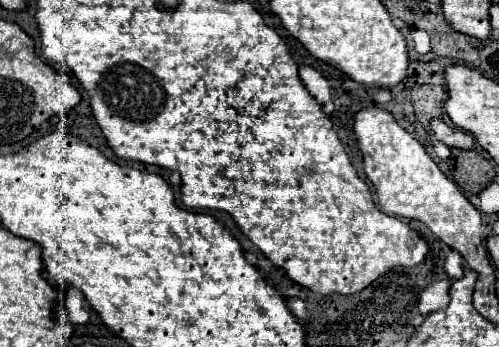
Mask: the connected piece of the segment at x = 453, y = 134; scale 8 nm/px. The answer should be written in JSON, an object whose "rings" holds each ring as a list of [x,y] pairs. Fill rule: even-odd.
{"rings":[[[433,119],[431,129],[433,129],[435,137],[449,147],[459,147],[459,149],[471,149],[473,147],[473,137],[469,133],[465,133],[457,127],[451,127],[441,119]]]}

